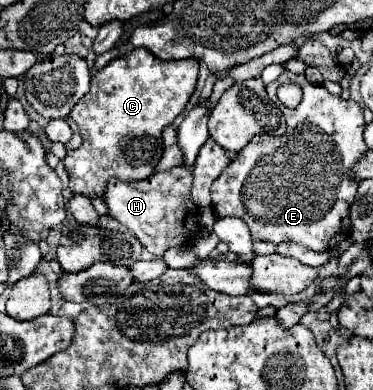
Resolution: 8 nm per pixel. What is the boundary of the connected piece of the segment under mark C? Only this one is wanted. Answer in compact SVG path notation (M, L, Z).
M144 48L118 56L92 76L90 92L70 112L84 138L82 146L64 158L72 194L102 198L110 178L134 182L152 176L162 158L160 134L188 104L196 78L198 60L162 62Z

